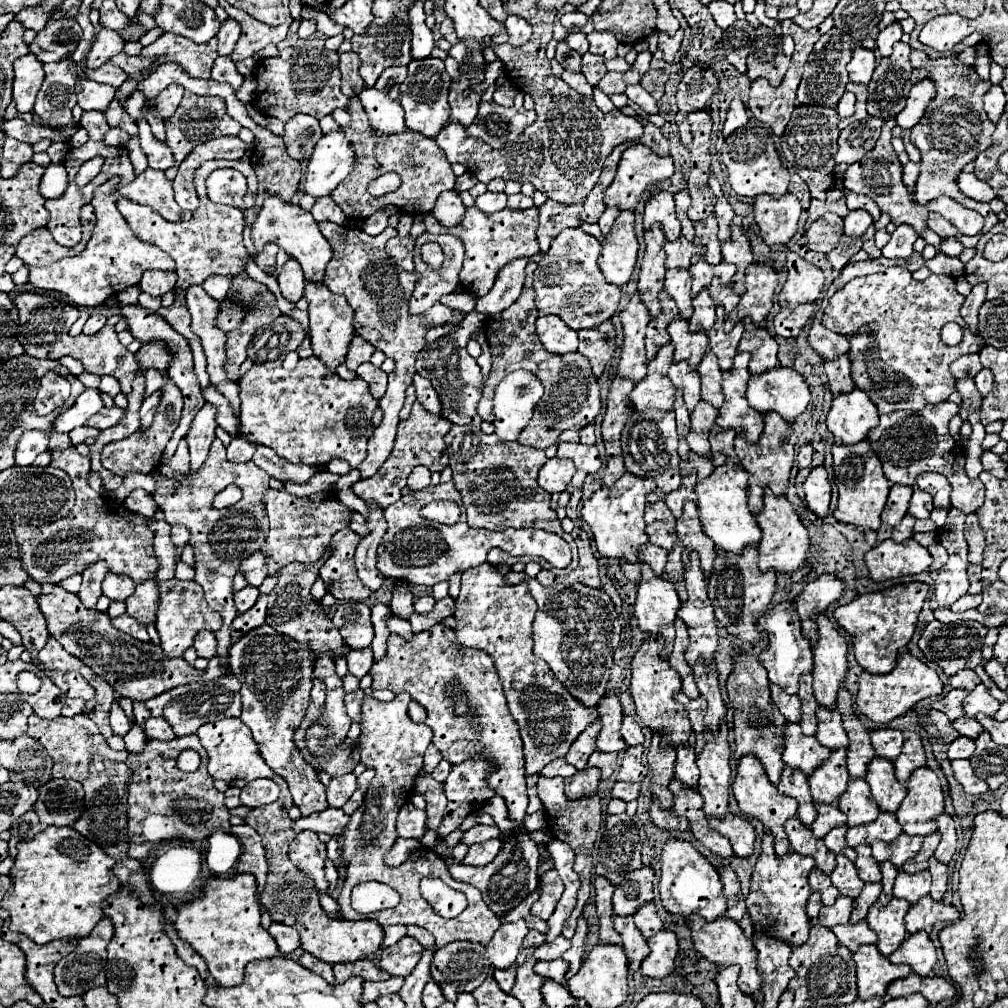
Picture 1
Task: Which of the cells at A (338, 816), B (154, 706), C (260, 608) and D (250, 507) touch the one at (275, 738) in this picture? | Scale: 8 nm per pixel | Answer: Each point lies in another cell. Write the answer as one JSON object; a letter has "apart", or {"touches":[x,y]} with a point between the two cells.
{"A":{"touches":[315,812]},"B":{"touches":[239,689]},"C":{"touches":[249,630]},"D":{"touches":[228,653]}}

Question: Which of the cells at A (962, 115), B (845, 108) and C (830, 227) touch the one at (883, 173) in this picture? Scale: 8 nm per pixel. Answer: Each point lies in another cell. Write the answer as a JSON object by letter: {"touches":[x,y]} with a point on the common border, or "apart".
{"A":{"touches":[917,201]},"B":"apart","C":"apart"}

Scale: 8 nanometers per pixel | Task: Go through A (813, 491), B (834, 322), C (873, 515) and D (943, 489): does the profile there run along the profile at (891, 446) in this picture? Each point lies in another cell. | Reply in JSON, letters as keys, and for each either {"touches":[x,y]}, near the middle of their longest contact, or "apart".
{"A":"apart","B":{"touches":[913,410]},"C":{"touches":[879,460]},"D":{"touches":[945,478]}}

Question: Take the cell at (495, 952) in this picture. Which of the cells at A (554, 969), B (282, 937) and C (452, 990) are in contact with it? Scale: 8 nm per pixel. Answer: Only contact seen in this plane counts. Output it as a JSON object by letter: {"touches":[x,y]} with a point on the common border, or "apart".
{"A":"apart","B":"apart","C":{"touches":[487,957]}}

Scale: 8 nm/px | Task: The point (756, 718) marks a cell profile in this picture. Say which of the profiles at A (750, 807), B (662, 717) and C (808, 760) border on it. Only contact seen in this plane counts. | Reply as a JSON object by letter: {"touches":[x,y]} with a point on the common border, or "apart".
{"A":{"touches":[761,764]},"B":"apart","C":{"touches":[784,744]}}

